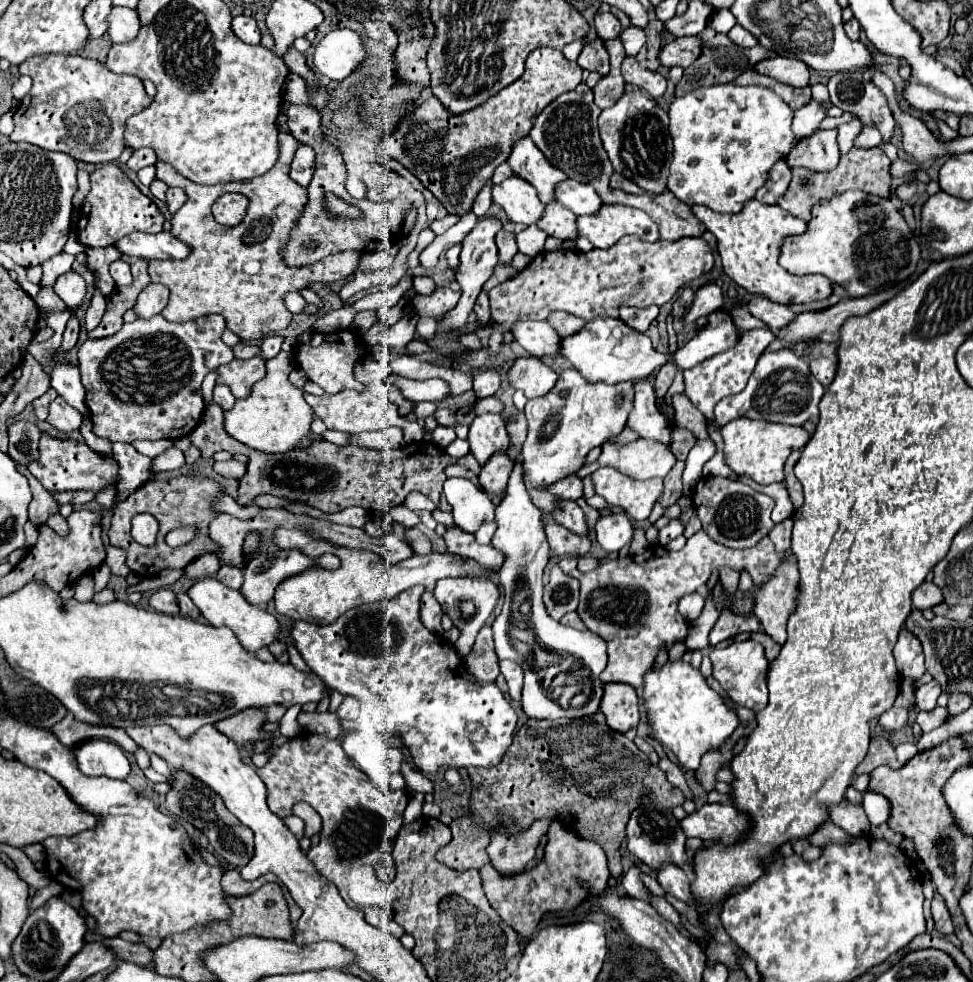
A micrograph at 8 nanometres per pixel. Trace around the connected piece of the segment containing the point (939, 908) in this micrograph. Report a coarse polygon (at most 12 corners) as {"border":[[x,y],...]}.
{"border":[[932,900],[936,930],[952,934],[952,918],[942,900]]}

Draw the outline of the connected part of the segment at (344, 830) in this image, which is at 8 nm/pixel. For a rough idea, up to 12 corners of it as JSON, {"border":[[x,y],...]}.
{"border":[[346,732],[266,750],[268,808],[322,816],[308,860],[338,886],[370,864],[392,882],[390,850],[408,804],[348,762]]}

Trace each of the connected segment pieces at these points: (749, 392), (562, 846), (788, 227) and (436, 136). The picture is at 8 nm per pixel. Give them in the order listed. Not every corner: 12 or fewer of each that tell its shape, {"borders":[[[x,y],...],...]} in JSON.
{"borders":[[[792,350],[764,352],[746,388],[714,408],[802,426],[824,388]],[[552,822],[536,870],[480,870],[492,908],[524,938],[544,912],[602,892],[596,842]],[[778,204],[736,214],[692,206],[716,236],[724,272],[778,304],[826,298],[824,276],[778,266],[786,236],[806,230]],[[538,48],[466,114],[436,98],[382,142],[442,202],[478,190],[583,70]]]}

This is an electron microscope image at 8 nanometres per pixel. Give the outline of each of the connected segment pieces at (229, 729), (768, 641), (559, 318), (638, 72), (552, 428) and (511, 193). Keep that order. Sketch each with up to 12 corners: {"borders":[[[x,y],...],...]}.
{"borders":[[[248,708],[216,722],[244,748],[260,738],[266,708]],[[766,632],[750,634],[766,650],[766,658],[772,660],[780,652],[780,644]],[[550,312],[546,320],[560,336],[582,328],[582,318]],[[634,56],[622,62],[626,82],[646,90],[654,100],[666,92],[668,80],[642,68]],[[564,370],[528,400],[524,484],[552,520],[546,488],[622,432],[632,382]],[[518,174],[496,184],[494,202],[530,226],[544,204]]]}

